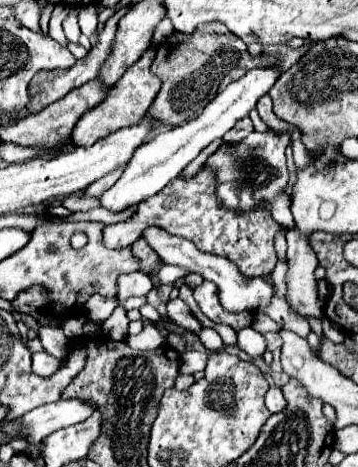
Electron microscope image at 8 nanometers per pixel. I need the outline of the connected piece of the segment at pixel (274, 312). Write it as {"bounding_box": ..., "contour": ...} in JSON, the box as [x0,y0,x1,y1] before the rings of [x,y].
{"bounding_box":[267,296,311,338],"contour":[[[273,296],[271,308],[267,308],[267,312],[269,312],[269,316],[271,316],[277,324],[281,324],[283,328],[295,332],[302,338],[306,338],[311,332],[309,322],[307,322],[303,316],[299,316],[299,314],[291,308],[291,304],[289,304],[287,300],[283,300],[283,298]]]}

